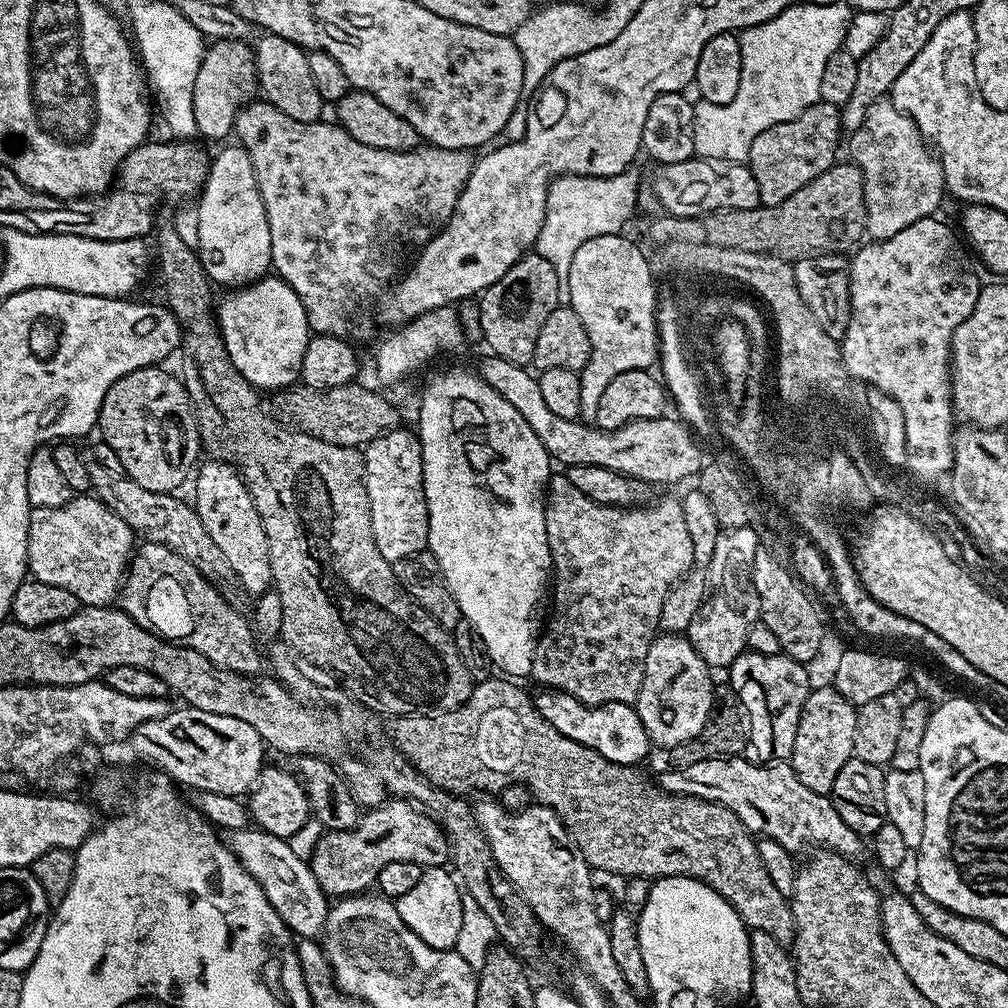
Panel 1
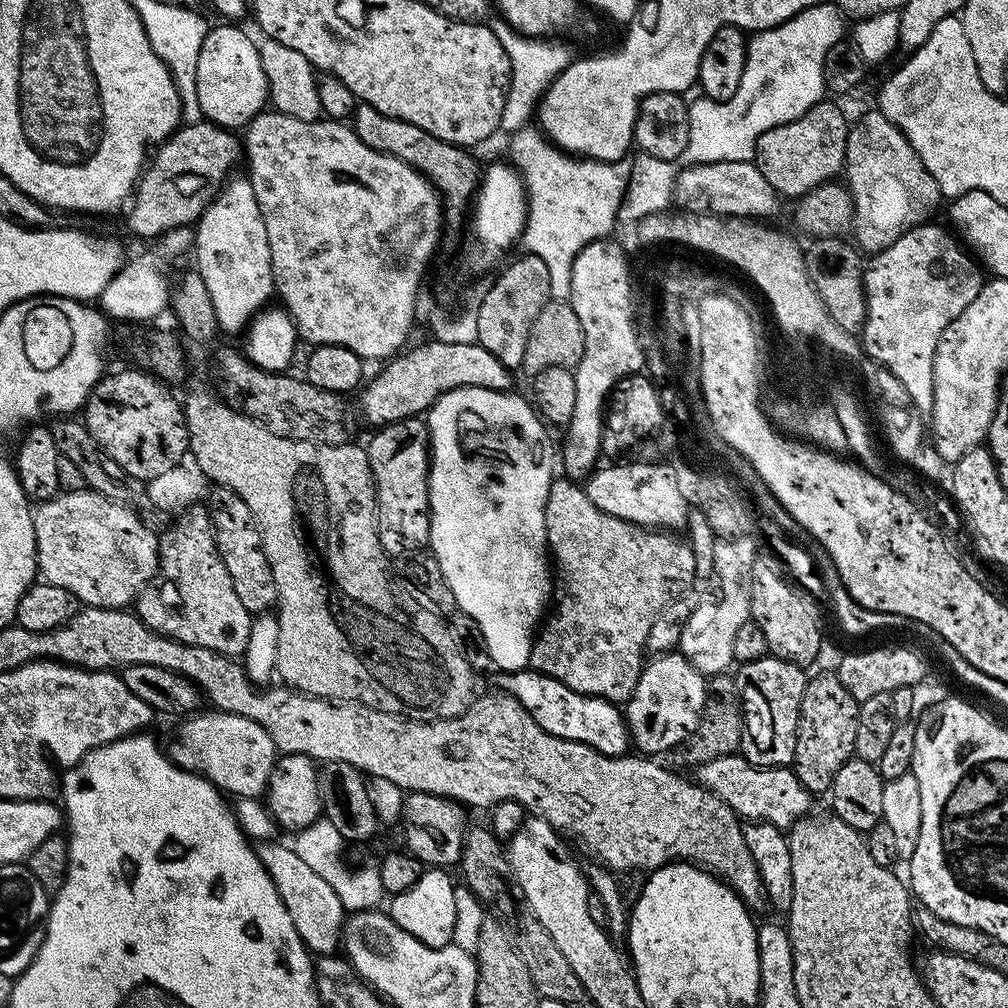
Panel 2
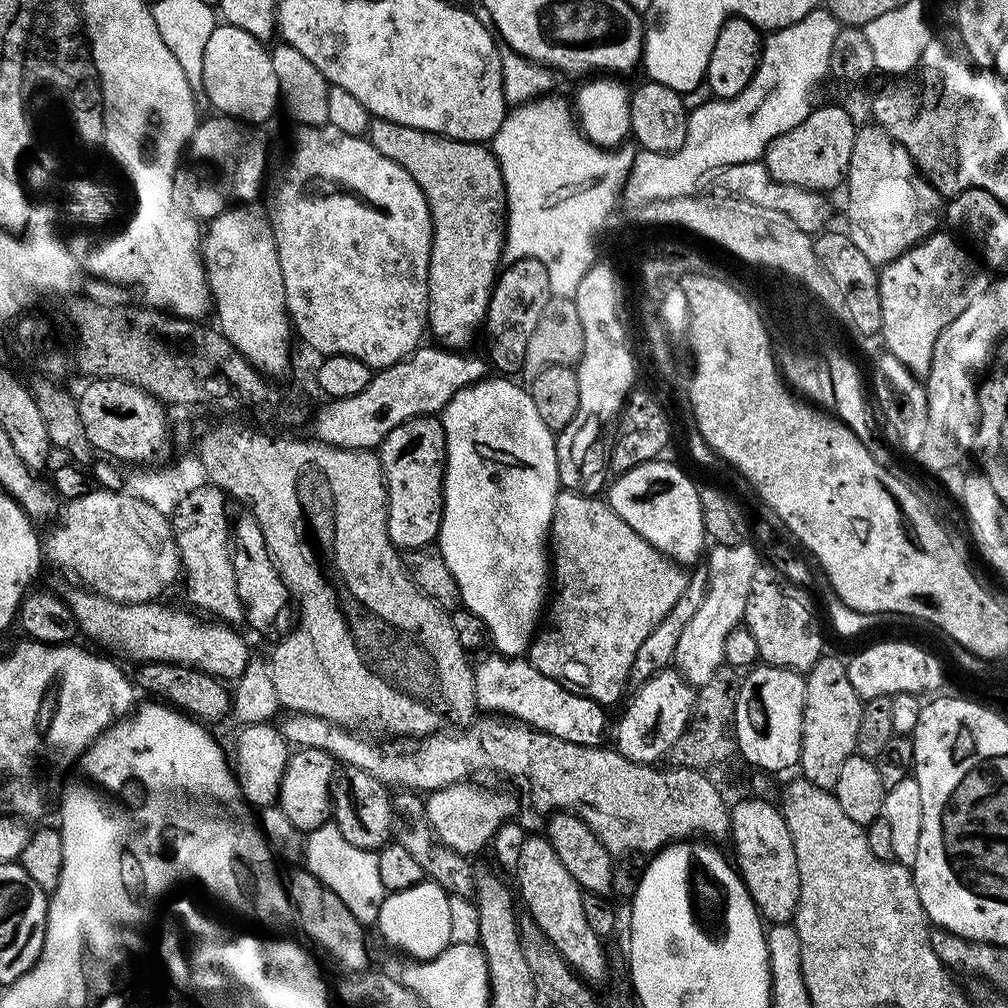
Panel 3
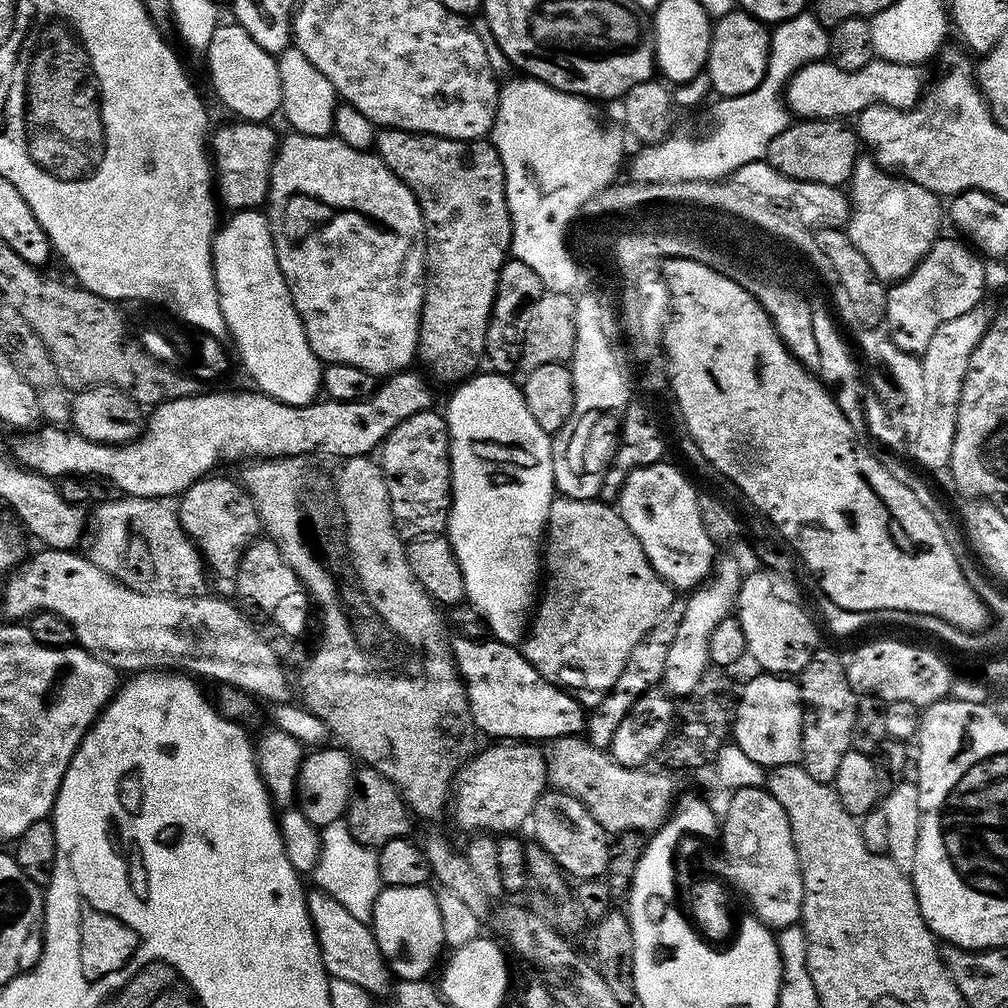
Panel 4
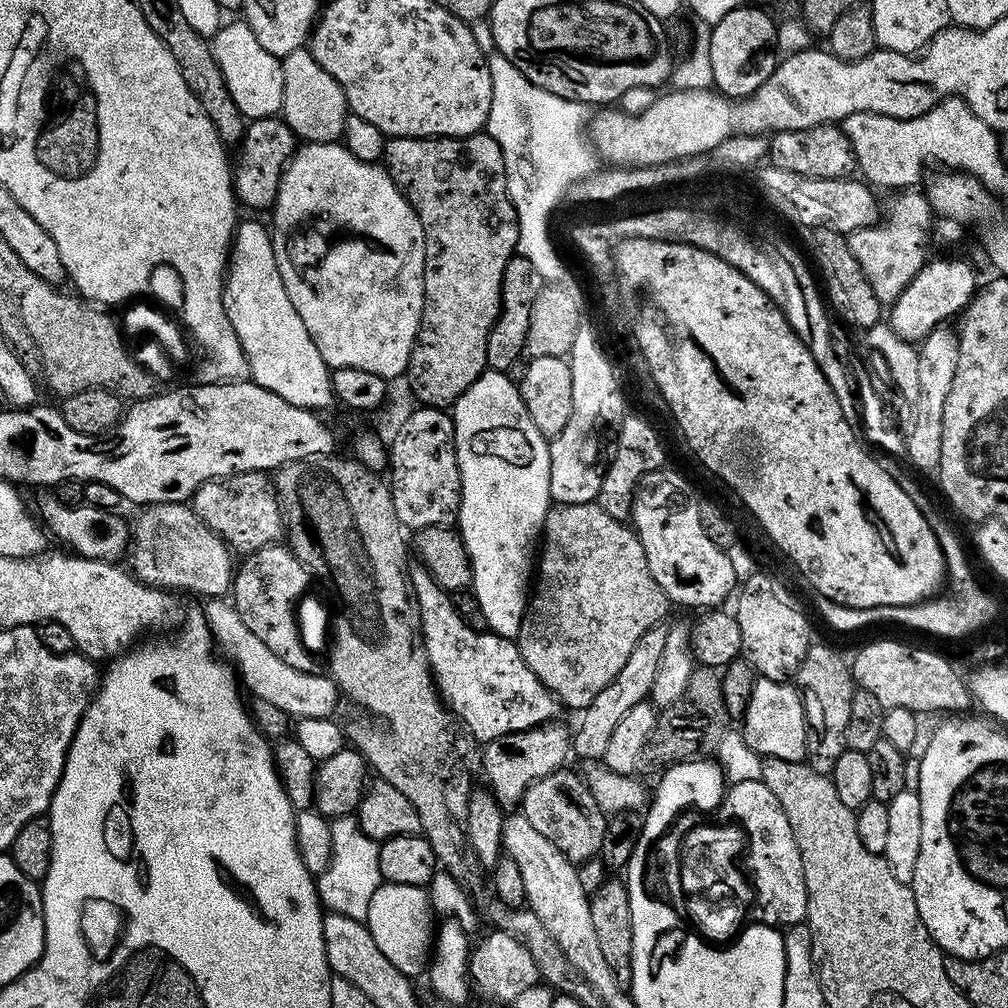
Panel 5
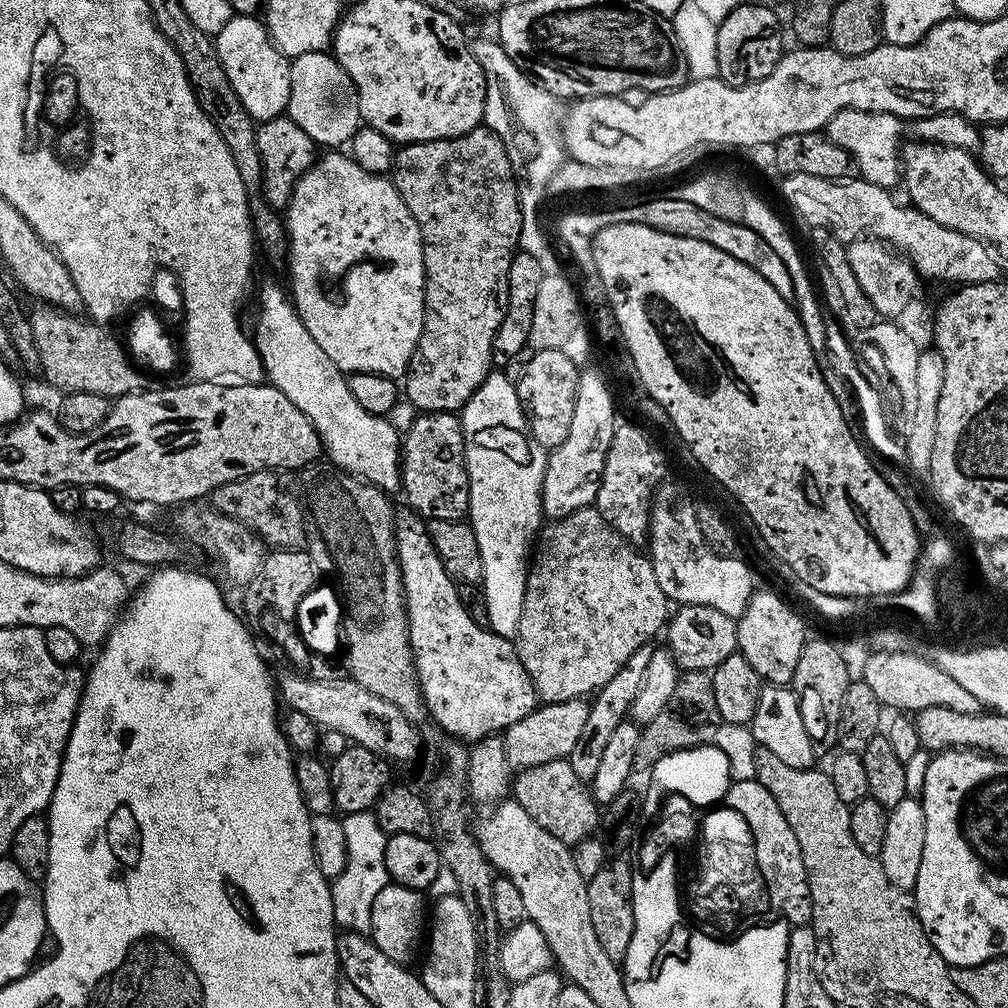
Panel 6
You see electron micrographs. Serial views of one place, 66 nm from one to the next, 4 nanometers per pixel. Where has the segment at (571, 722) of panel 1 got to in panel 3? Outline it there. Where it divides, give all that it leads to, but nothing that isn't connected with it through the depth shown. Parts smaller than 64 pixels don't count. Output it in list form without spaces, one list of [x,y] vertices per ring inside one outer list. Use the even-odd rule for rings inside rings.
[[[491,654],[485,660],[475,661],[472,673],[474,674],[474,686],[476,687],[476,706],[488,714],[499,714],[505,718],[520,721],[521,724],[529,724],[540,732],[551,736],[557,736],[563,740],[569,740],[582,746],[600,746],[605,743],[604,731],[609,731],[610,720],[605,705],[591,700],[588,696],[582,696],[579,692],[568,687],[567,684],[559,684],[554,678],[546,678],[542,670],[535,668],[527,658],[513,658]]]

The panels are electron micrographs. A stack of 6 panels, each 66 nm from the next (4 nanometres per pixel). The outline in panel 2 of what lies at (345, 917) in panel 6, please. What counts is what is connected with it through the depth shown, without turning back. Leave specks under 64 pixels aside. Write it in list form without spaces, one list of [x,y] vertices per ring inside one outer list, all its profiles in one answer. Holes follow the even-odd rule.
[[[321,816],[311,826],[297,833],[294,840],[296,842],[294,841],[292,847],[298,856],[320,877],[330,883],[334,892],[338,894],[345,911],[349,913],[371,911],[379,905],[377,903],[381,898],[384,898],[379,869],[375,865],[364,868],[350,868],[341,856],[344,847],[346,847],[345,838],[339,834],[334,824],[328,819]]]

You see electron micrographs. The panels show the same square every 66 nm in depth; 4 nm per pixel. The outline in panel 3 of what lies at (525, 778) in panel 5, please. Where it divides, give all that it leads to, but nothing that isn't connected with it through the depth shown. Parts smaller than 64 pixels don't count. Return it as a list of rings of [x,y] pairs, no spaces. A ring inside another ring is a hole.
[[[461,782],[440,788],[437,792],[427,793],[425,804],[426,818],[436,839],[449,847],[450,850],[460,852],[461,855],[471,857],[480,847],[487,845],[492,836],[504,823],[516,816],[516,800],[508,792],[495,792],[492,788],[475,788],[475,783]]]

